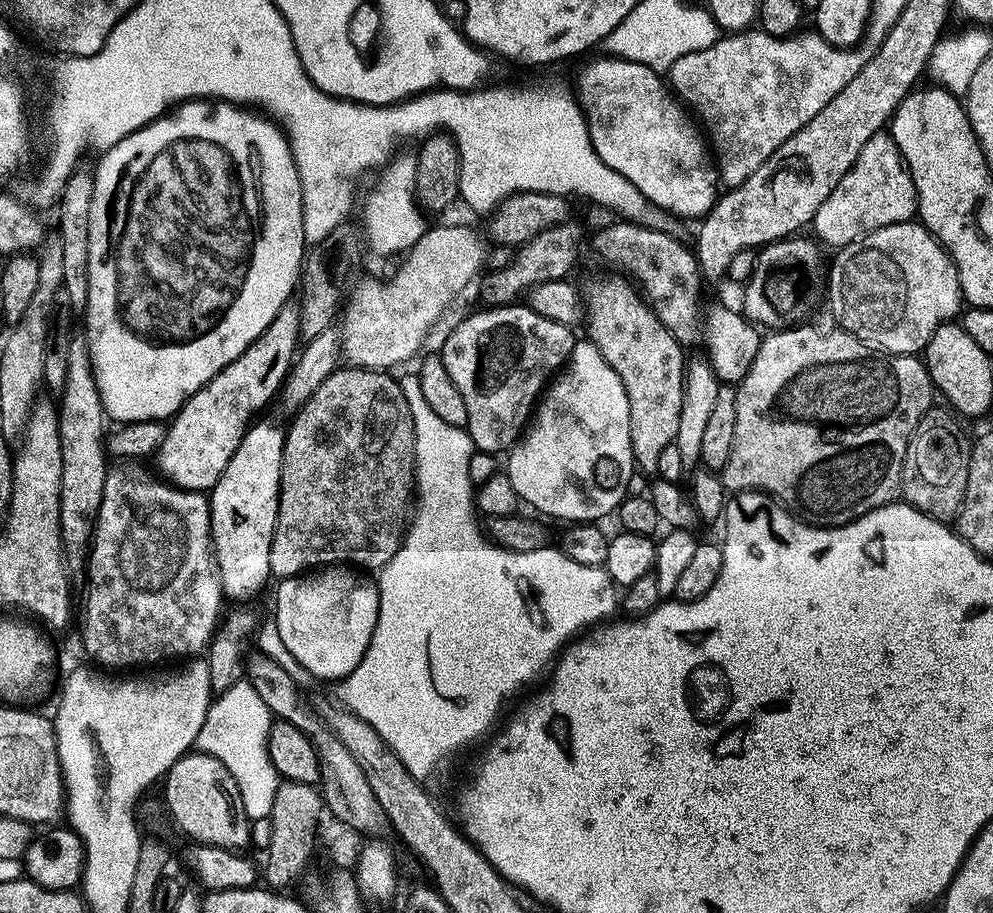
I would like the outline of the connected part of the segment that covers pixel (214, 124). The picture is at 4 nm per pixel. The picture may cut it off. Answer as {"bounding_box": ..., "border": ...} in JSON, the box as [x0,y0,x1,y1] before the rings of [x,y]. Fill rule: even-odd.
{"bounding_box":[86,100,306,426],"border":[[[193,100],[187,104],[181,104],[171,114],[154,121],[153,124],[148,124],[141,132],[136,132],[133,136],[126,137],[122,142],[118,142],[118,146],[107,149],[101,155],[104,157],[101,158],[100,165],[97,166],[96,170],[94,169],[95,190],[93,192],[93,208],[90,210],[89,302],[86,311],[86,319],[88,318],[86,331],[90,342],[90,354],[94,362],[94,374],[98,382],[100,397],[104,403],[104,410],[111,419],[113,416],[117,420],[117,425],[125,426],[127,424],[150,423],[152,421],[171,421],[177,412],[182,411],[185,402],[191,396],[198,394],[198,390],[202,390],[218,373],[226,370],[226,366],[230,366],[238,358],[242,358],[242,354],[246,354],[248,347],[268,329],[270,322],[274,322],[274,318],[278,318],[280,311],[293,299],[292,291],[295,288],[297,291],[298,285],[301,283],[302,269],[306,259],[306,245],[304,243],[304,183],[298,172],[296,159],[292,153],[292,145],[284,129],[271,119],[265,118],[263,115],[260,115],[261,117],[255,116],[255,114],[260,115],[244,106],[213,102],[211,100]]]}

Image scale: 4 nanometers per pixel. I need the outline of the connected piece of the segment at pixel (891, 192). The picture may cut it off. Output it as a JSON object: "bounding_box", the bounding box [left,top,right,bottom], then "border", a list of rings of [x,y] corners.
{"bounding_box":[814,134,917,250],"border":[[[881,134],[866,142],[866,150],[862,150],[850,174],[842,178],[838,190],[834,190],[834,194],[826,198],[822,210],[818,210],[814,221],[814,236],[821,245],[839,250],[886,226],[907,224],[917,212],[916,183],[912,180],[904,156],[891,135]]]}

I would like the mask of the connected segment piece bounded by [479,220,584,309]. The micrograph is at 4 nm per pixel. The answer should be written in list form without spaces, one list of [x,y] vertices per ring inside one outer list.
[[[571,220],[567,224],[540,233],[517,251],[511,266],[485,275],[479,285],[480,296],[485,303],[483,305],[489,309],[509,307],[519,301],[518,296],[523,297],[538,285],[567,279],[576,264],[578,250],[584,236],[583,228],[576,223],[577,221]]]

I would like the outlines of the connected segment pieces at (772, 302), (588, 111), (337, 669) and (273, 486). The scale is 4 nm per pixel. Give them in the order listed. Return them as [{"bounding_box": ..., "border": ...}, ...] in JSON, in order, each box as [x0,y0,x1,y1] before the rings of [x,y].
[{"bounding_box":[742,234,830,330],"border":[[[800,234],[759,249],[757,256],[760,257],[744,292],[742,311],[761,329],[783,330],[803,325],[807,321],[804,319],[824,300],[824,284],[826,288],[830,280],[826,264],[824,268],[825,249],[815,239],[806,237]]]},{"bounding_box":[576,56,720,220],"border":[[[605,56],[588,63],[578,76],[578,94],[576,93],[578,103],[584,111],[585,119],[588,122],[588,130],[591,134],[592,144],[595,147],[599,157],[602,158],[604,164],[610,166],[616,173],[622,174],[630,183],[643,194],[643,196],[656,203],[657,206],[666,209],[666,211],[679,216],[683,220],[691,220],[697,218],[702,220],[713,211],[717,200],[720,197],[720,179],[719,169],[715,166],[711,158],[709,149],[707,148],[701,129],[695,126],[695,119],[689,114],[689,111],[681,104],[681,101],[671,92],[671,89],[662,82],[663,77],[653,71],[652,68],[642,66],[640,63],[632,63],[629,60],[620,60],[613,56]]]},{"bounding_box":[274,566,380,682],"border":[[[328,566],[295,580],[279,581],[274,619],[282,641],[317,681],[343,682],[358,670],[366,650],[370,650],[380,617],[380,589],[360,576],[348,566]]]},{"bounding_box":[210,421,287,602],"border":[[[259,421],[249,428],[246,438],[243,439],[242,446],[239,447],[238,452],[231,459],[225,474],[219,480],[218,486],[210,494],[212,547],[216,553],[216,566],[220,569],[220,581],[224,587],[225,597],[229,601],[236,600],[232,602],[252,602],[252,599],[267,586],[268,580],[271,581],[273,579],[272,571],[270,570],[270,550],[274,542],[274,530],[277,528],[278,510],[280,509],[281,472],[284,465],[284,448],[287,433],[283,427],[280,428],[272,422],[261,422]]]}]

